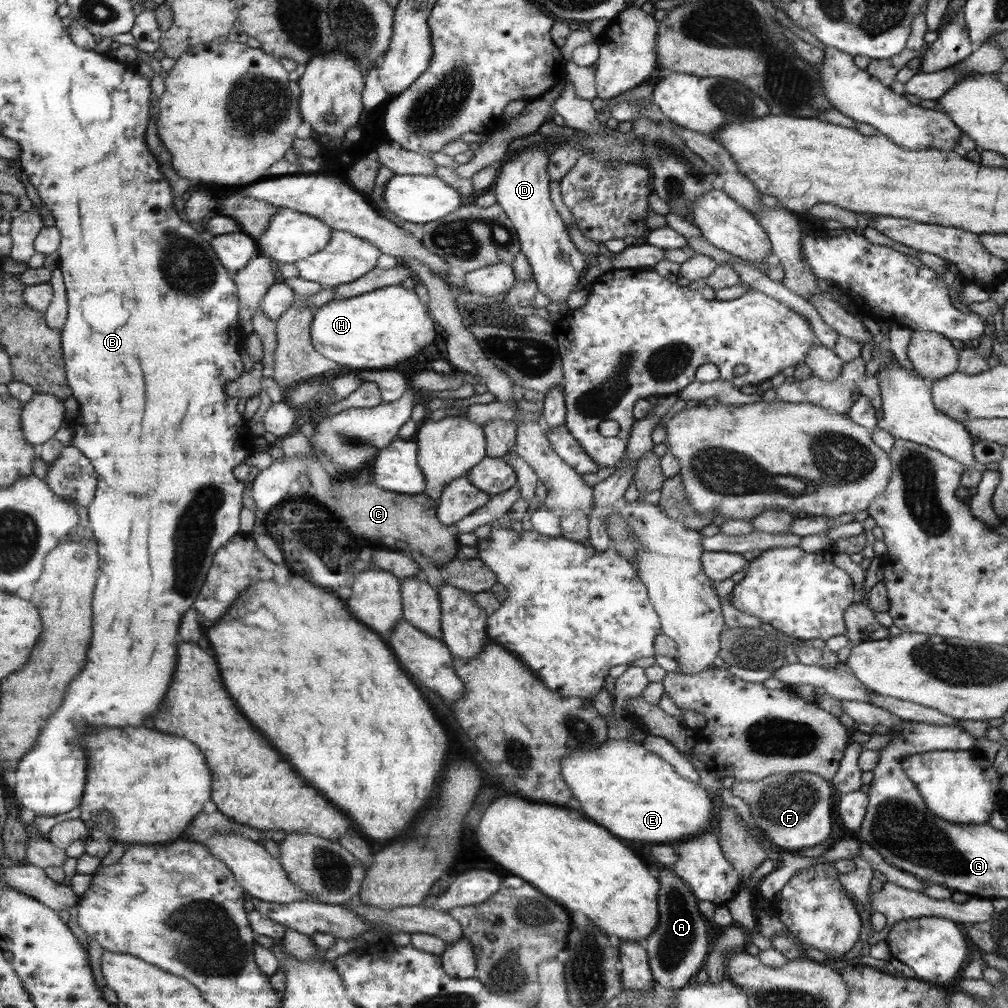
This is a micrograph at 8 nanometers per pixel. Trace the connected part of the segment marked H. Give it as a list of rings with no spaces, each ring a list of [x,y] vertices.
[[[386,286],[360,296],[347,299],[332,299],[315,309],[310,328],[312,346],[320,353],[344,366],[366,370],[388,369],[420,352],[434,340],[434,322],[426,312],[426,304],[418,302],[418,294],[400,286]]]

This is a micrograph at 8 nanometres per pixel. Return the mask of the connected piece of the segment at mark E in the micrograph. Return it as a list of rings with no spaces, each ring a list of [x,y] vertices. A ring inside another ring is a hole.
[[[610,739],[596,750],[572,752],[562,758],[561,772],[584,814],[624,840],[666,845],[684,842],[712,830],[716,820],[710,791],[676,774],[642,743]]]

